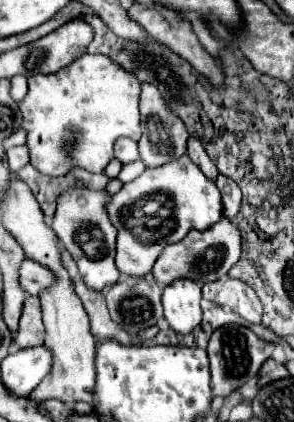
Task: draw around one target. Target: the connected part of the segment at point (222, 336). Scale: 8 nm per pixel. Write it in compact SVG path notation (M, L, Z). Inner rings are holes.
M227 324L227 326L217 328L211 334L211 340L207 346L207 354L209 354L209 362L211 362L213 396L227 398L231 392L243 388L259 372L261 364L271 356L271 350L273 350L273 344L265 344L245 326Z

